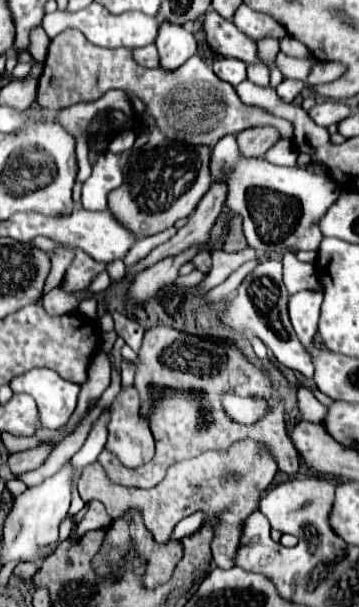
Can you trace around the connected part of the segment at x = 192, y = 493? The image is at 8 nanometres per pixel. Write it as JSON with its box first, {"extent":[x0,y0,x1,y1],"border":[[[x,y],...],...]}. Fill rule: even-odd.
{"extent":[78,439,278,569],"border":[[[242,439],[234,443],[226,451],[206,451],[196,459],[176,463],[168,469],[166,477],[154,489],[138,489],[110,483],[104,467],[100,463],[90,463],[84,467],[82,479],[78,481],[78,493],[84,501],[98,499],[106,505],[106,511],[112,519],[118,519],[126,509],[138,507],[142,509],[142,517],[146,527],[152,531],[158,543],[166,543],[176,527],[176,523],[194,511],[206,511],[210,515],[222,513],[212,541],[214,563],[220,569],[234,567],[234,557],[240,547],[242,523],[260,509],[260,497],[272,483],[278,471],[276,459],[270,449],[254,439]]]}

